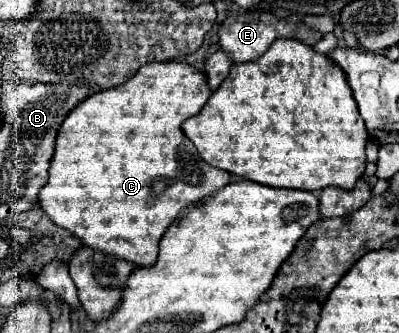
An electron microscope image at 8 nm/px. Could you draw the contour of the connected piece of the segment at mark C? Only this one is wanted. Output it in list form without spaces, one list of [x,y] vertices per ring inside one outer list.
[[[177,61],[149,63],[123,85],[87,97],[69,113],[59,129],[49,181],[39,193],[43,211],[53,223],[69,229],[89,247],[131,261],[137,267],[153,265],[159,239],[175,221],[177,213],[205,195],[223,189],[231,181],[227,171],[215,169],[201,157],[195,157],[195,145],[181,131],[181,123],[199,113],[209,97],[207,75]]]

